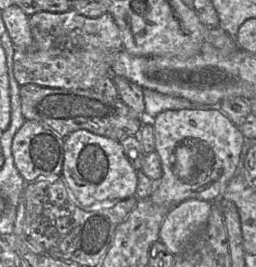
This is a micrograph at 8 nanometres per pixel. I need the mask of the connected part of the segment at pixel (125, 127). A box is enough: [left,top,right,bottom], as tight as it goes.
[20,84,142,142]

